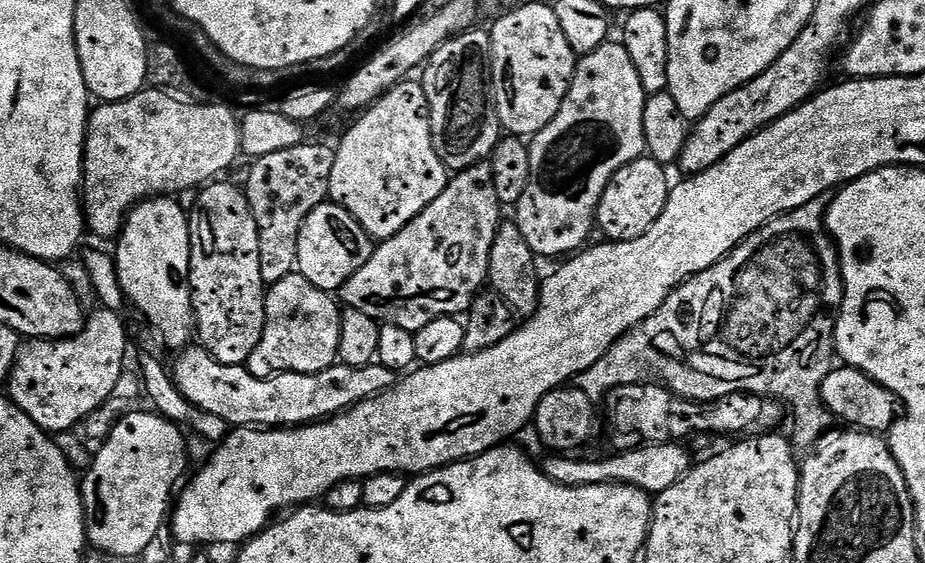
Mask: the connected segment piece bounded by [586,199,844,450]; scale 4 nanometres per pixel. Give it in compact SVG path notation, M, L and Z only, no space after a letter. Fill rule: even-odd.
M823 199L811 200L793 212L785 212L784 215L771 220L769 224L759 228L752 236L747 236L739 246L733 250L724 260L728 264L728 270L719 268L714 270L708 268L702 274L692 276L685 284L678 287L668 295L666 302L650 318L646 318L637 326L630 329L627 334L620 337L610 346L610 350L598 361L596 367L590 373L592 385L587 385L586 391L593 398L603 397L614 388L622 388L626 384L639 384L652 381L686 400L697 402L715 402L722 400L726 395L734 395L736 392L743 392L761 398L771 398L773 401L783 402L787 407L792 407L792 432L790 439L797 449L808 448L812 450L820 443L825 432L833 427L834 417L825 408L820 397L820 387L829 372L834 367L834 341L836 339L836 313L840 311L840 303L844 300L844 279L840 277L840 258L838 249L832 242L824 226L826 215L826 204Z

